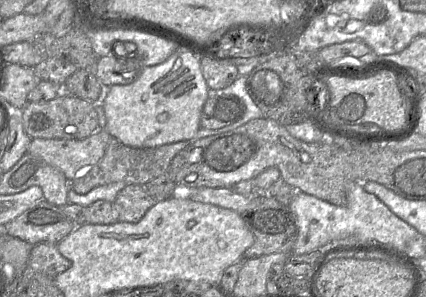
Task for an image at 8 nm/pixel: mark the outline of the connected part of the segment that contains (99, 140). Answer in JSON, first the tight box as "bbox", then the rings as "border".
{"bbox":[28,124,113,181],"border":[[[98,124],[98,130],[85,139],[34,138],[31,140],[29,144],[28,153],[36,157],[42,158],[46,163],[61,171],[65,175],[65,177],[70,181],[74,180],[86,169],[97,164],[104,156],[106,148],[110,144],[112,139],[113,137],[111,136],[111,134],[107,132],[106,129],[99,129]]]}

